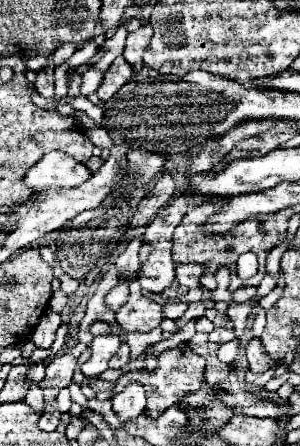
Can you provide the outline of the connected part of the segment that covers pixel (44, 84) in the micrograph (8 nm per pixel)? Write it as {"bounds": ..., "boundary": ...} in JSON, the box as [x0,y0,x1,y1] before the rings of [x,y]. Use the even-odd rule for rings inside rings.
{"bounds":[33,58,55,98],"boundary":[[[47,58],[45,68],[41,68],[41,70],[37,72],[37,78],[35,78],[35,82],[33,82],[33,86],[37,88],[37,92],[39,92],[41,96],[45,96],[45,98],[53,98],[53,96],[55,96],[55,92],[53,92],[53,68],[55,68],[53,60]]]}

